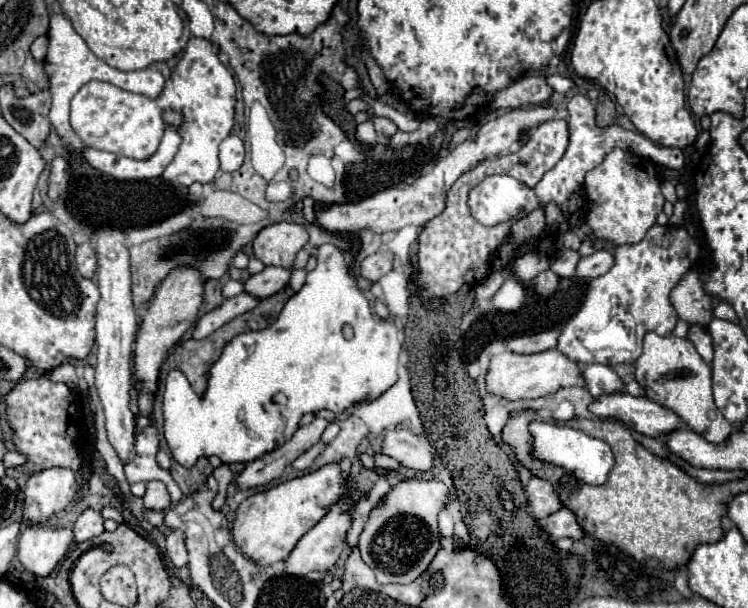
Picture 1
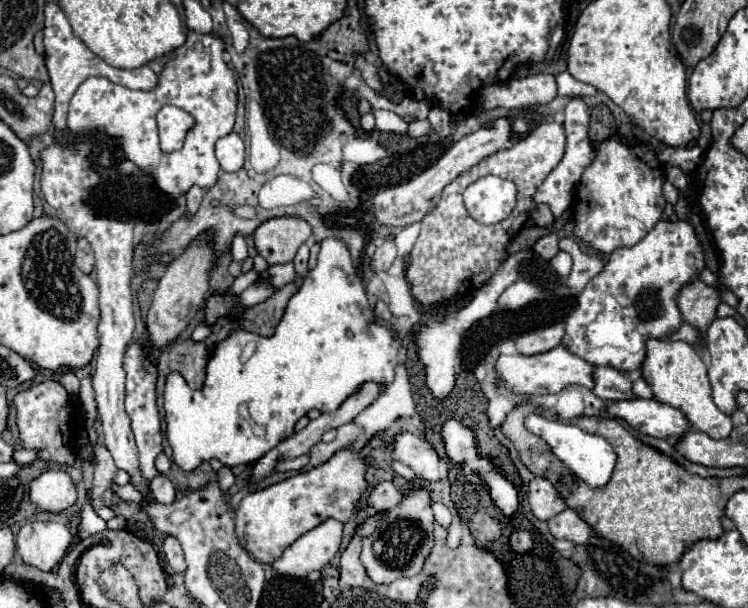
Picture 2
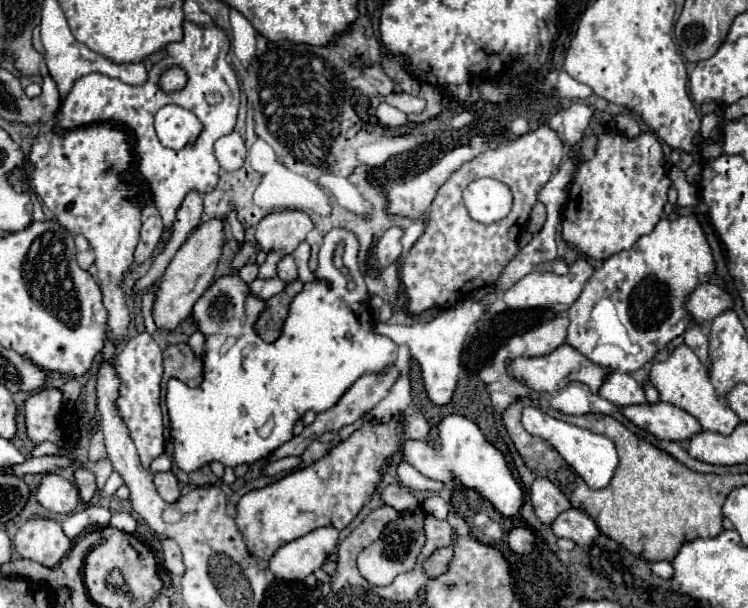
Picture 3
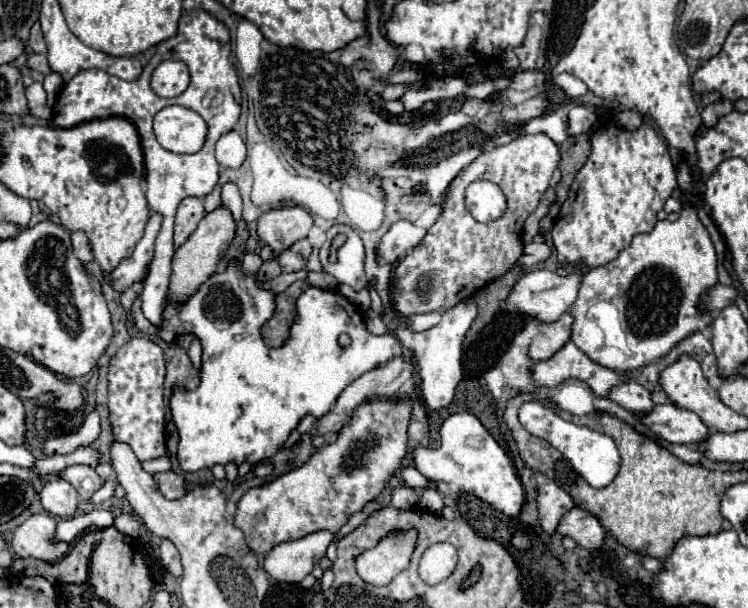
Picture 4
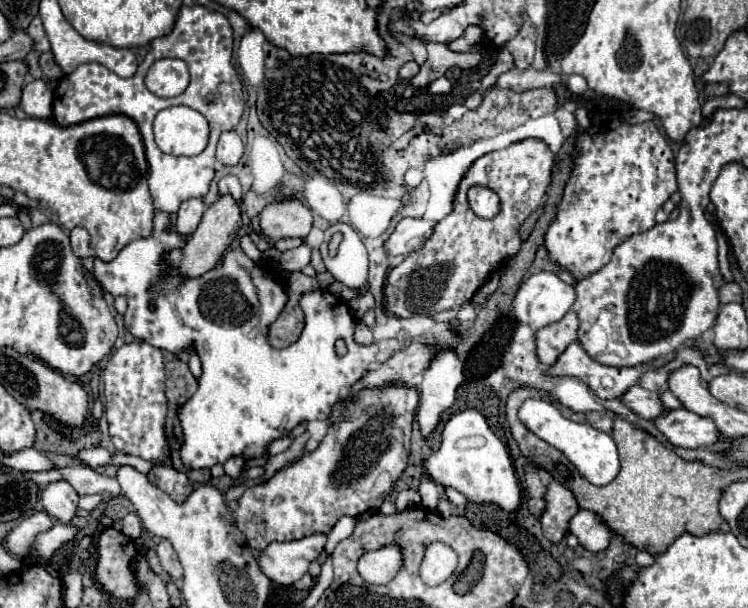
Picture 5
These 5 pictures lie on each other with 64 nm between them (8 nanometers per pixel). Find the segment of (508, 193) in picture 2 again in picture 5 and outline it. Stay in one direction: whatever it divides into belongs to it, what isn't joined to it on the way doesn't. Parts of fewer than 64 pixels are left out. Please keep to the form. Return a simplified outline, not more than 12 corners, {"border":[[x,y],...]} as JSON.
{"border":[[472,186],[468,204],[478,218],[494,218],[500,198],[488,186]]}

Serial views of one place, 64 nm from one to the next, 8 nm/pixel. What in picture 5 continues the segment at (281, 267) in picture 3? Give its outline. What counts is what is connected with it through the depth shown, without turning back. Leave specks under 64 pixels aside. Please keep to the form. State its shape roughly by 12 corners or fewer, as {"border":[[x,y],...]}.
{"border":[[310,248],[282,252],[280,264],[288,272],[310,264]]}

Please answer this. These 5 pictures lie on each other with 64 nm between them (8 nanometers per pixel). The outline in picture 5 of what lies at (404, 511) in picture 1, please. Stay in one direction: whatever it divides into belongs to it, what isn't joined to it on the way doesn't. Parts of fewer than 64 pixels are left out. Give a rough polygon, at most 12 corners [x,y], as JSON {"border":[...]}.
{"border":[[402,548],[364,552],[358,572],[368,584],[388,584],[402,568]]}

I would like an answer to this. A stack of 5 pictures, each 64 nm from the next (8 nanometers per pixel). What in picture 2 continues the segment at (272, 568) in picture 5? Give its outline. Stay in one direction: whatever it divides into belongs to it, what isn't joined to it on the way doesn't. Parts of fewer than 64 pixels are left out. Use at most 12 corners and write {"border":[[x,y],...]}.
{"border":[[340,520],[300,536],[272,566],[306,578],[322,570],[340,550]]}

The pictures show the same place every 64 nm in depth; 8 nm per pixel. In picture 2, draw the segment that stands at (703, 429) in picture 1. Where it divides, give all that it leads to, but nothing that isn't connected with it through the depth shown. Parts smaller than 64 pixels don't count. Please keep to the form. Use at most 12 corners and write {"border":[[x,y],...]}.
{"border":[[680,340],[646,342],[642,378],[662,404],[714,440],[732,418],[712,402],[708,368]]}

